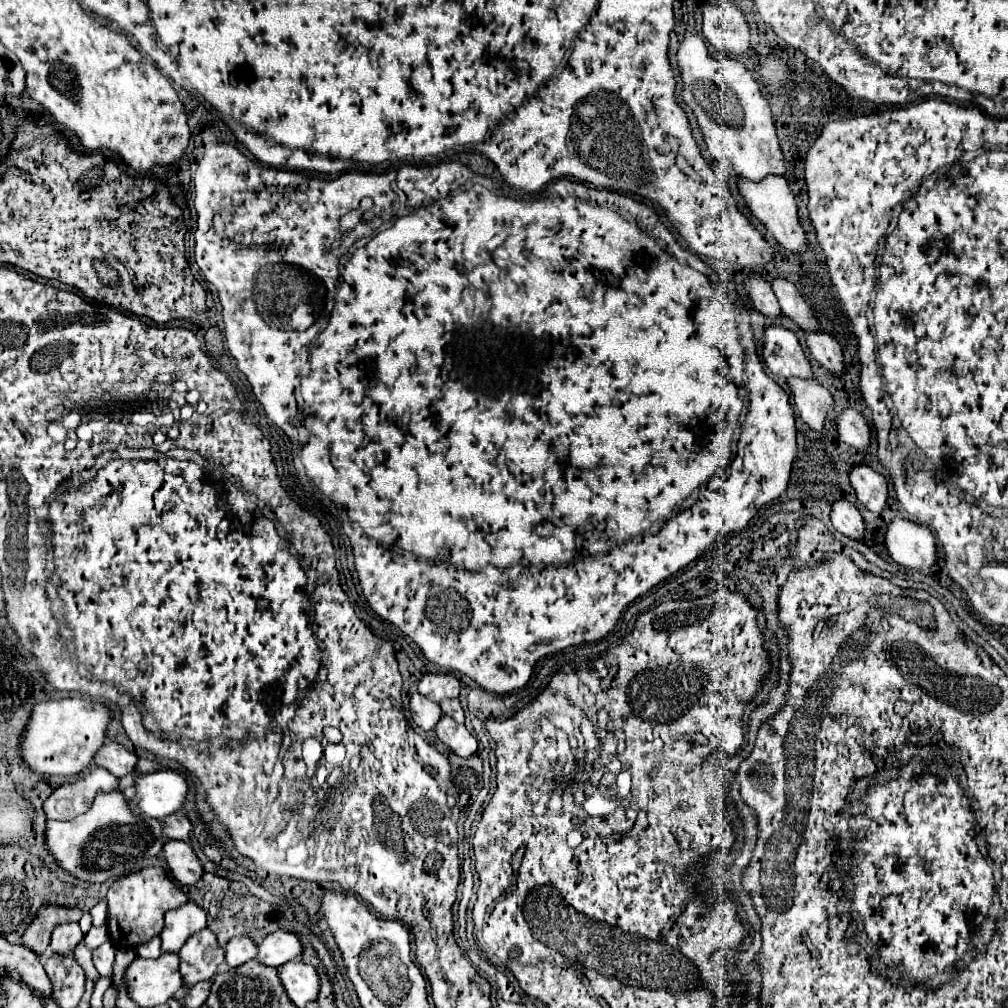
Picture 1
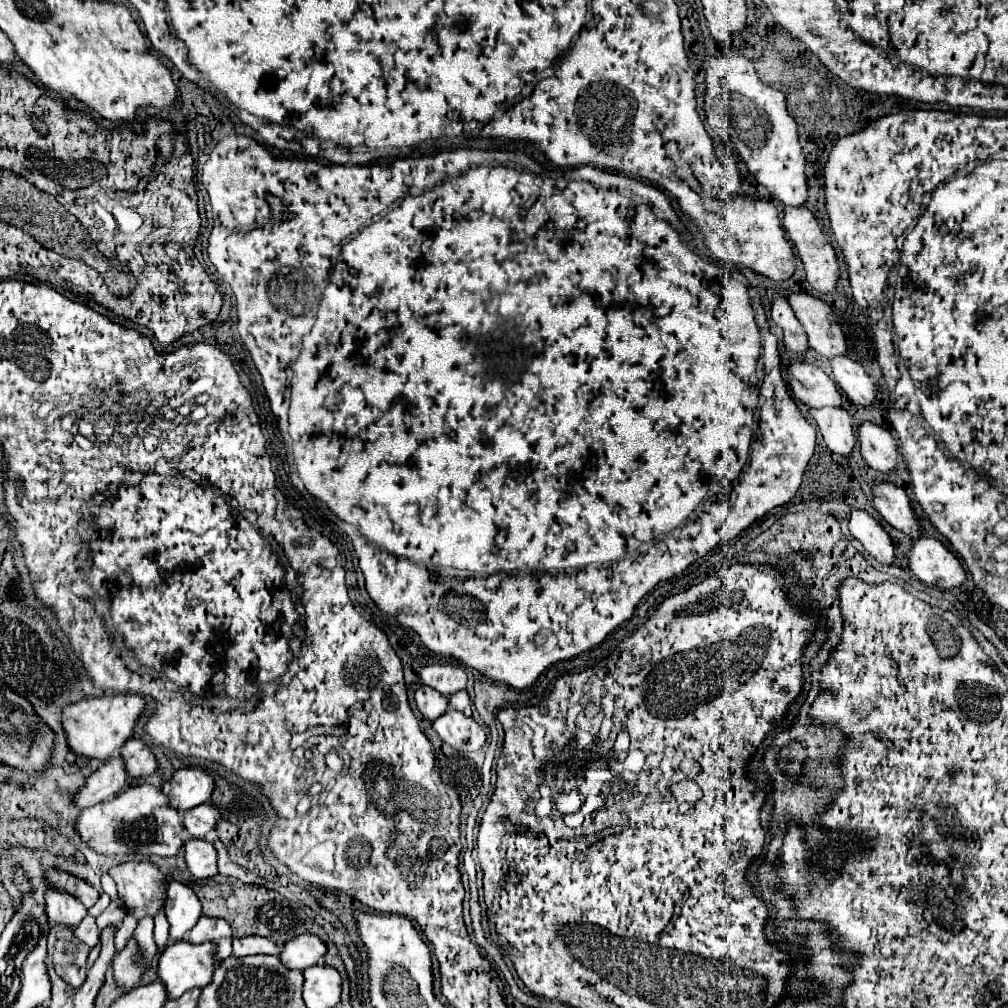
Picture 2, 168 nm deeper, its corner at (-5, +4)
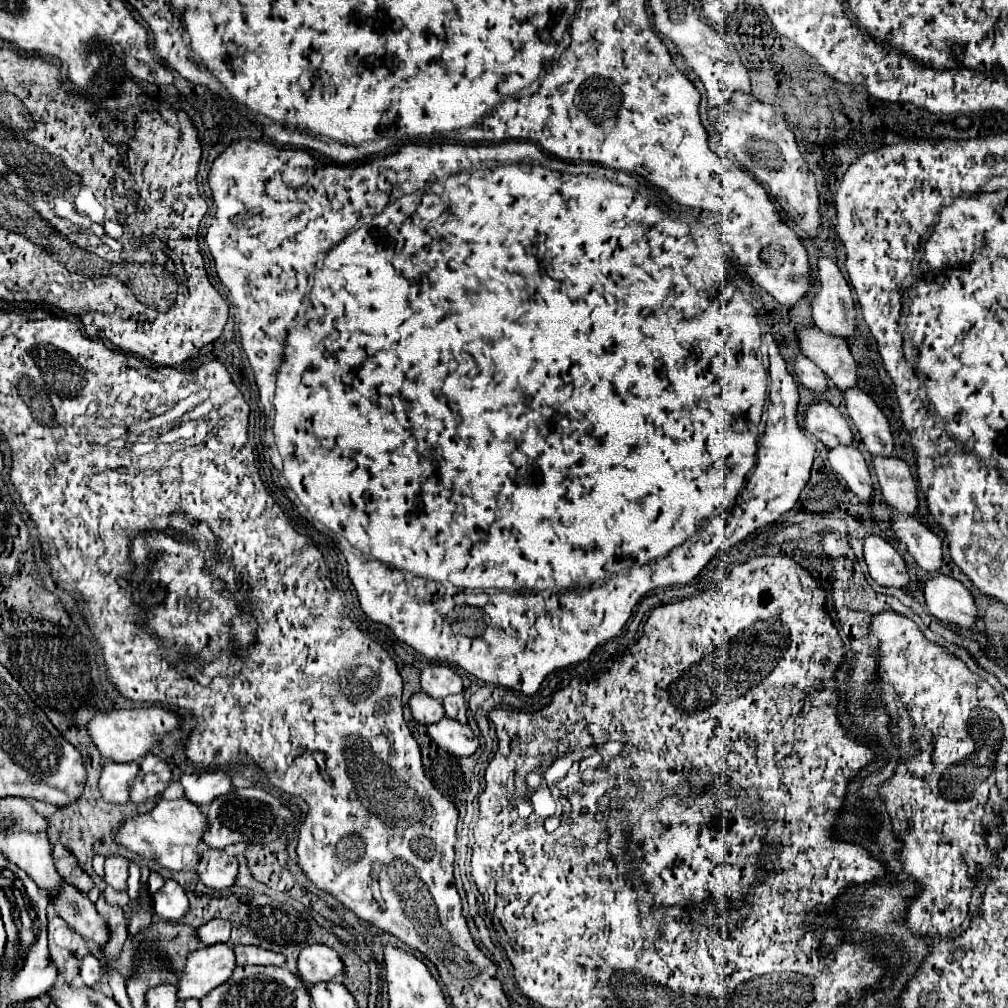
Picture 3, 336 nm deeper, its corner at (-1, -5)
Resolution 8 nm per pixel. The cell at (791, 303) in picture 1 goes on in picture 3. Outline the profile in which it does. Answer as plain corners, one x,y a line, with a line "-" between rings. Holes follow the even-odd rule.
819,328
801,330
799,340
801,352
813,360
841,392
857,386
857,364
845,340
823,334

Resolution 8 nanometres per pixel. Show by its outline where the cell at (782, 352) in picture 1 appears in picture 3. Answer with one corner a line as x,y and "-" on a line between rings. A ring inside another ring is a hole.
825,400
807,408
805,428
809,434
819,438
827,450
839,444
853,444
853,432
849,424
841,416
841,412

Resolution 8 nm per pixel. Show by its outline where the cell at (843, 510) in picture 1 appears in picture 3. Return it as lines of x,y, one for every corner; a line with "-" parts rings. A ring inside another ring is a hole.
869,534
863,544
871,578
883,588
909,588
909,574
903,556
883,538

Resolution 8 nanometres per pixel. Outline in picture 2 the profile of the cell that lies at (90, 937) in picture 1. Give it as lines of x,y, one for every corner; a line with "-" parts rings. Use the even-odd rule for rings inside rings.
117,899
97,917
97,927
99,931
107,927
119,927
123,923
123,917
125,917
125,909
123,909
123,903

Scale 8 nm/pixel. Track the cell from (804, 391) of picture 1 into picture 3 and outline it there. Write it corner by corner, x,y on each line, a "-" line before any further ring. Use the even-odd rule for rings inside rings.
841,444
829,450
829,462
833,470
845,478
847,486
861,502
871,502
875,486
873,486
869,464
859,448

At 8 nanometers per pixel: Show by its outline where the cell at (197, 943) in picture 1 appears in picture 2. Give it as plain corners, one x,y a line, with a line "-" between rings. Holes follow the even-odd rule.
201,917
195,923
195,927
189,931
187,941
189,943
213,941
215,943
215,957
219,963
231,955
231,927
225,919

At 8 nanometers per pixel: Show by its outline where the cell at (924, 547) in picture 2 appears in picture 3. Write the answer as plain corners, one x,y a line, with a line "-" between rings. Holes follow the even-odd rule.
937,574
925,584
927,614
943,624
971,630
977,624
977,610
971,592
951,576

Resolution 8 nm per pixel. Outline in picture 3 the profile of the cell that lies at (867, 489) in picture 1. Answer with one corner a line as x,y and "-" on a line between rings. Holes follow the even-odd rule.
893,510
891,530
897,534
907,552
915,558
919,568
929,574
939,572
939,568
943,566
943,544
939,536
935,536
915,516
907,516
897,510

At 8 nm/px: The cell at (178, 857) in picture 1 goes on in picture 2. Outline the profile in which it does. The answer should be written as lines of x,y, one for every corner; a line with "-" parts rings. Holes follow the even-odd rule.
187,839
183,845
187,869
195,879
207,879
217,875
217,853
209,841

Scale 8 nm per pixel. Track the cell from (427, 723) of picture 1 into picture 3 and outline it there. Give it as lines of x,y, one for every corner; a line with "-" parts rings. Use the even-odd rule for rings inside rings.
417,692
409,698
409,706
411,706
411,714
419,724
435,724
439,722
445,714
443,714
443,704
435,698
431,698
425,692

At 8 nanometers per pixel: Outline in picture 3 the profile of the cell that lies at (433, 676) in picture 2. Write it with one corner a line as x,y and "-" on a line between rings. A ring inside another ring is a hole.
445,664
427,666
421,672
421,686
423,686
423,692
427,692
429,696
433,696
437,700
443,700
449,694
463,692
461,676

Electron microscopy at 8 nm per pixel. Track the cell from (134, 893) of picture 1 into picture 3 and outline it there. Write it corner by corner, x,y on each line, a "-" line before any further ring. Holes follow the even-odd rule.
107,854
105,858
105,882
117,890
127,888
127,866
129,860
119,854

